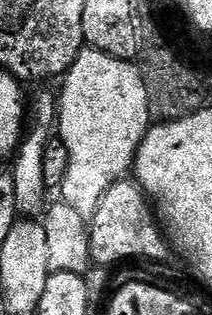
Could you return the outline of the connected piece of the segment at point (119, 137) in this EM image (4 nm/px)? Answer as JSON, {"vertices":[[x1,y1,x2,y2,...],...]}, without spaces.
{"vertices":[[84,47,62,84,63,93,57,96,57,136,69,150,69,170,65,170,61,200,89,218,105,190,132,171,139,143,153,117,143,75,130,60,118,60]]}

